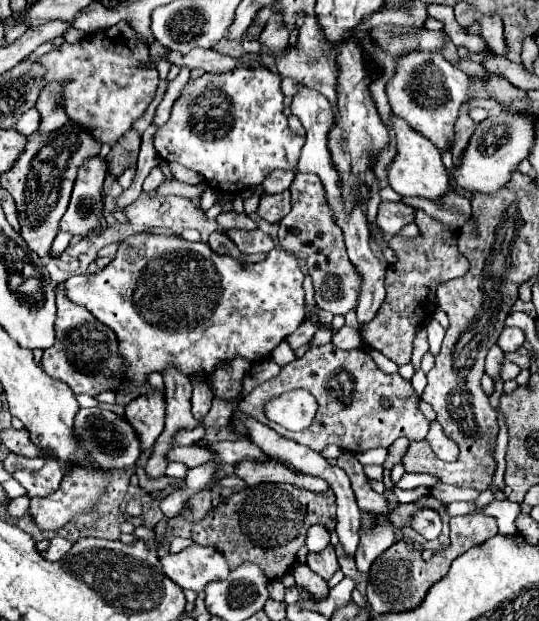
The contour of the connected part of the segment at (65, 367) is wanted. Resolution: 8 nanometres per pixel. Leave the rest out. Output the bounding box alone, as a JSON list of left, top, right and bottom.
[41,286,121,396]

